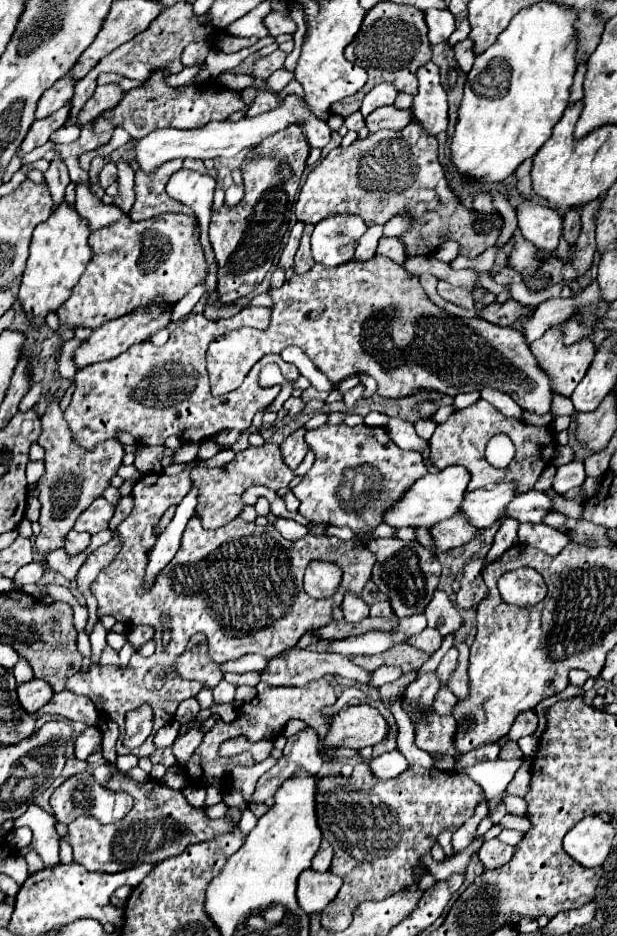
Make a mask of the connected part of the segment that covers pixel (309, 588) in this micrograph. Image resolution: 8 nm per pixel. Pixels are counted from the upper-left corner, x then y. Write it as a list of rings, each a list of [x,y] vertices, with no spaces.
[[[314,561],[304,575],[304,591],[314,599],[332,597],[336,587],[340,585],[340,575],[342,573],[336,573],[334,563]]]

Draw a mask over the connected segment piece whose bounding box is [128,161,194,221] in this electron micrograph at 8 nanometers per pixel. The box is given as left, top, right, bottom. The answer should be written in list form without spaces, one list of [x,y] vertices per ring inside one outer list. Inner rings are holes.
[[[168,161],[168,165],[162,165],[160,169],[156,169],[156,173],[144,173],[140,169],[136,171],[136,183],[134,183],[136,201],[132,205],[132,211],[128,213],[132,221],[152,219],[164,213],[194,215],[188,207],[180,205],[178,201],[172,201],[164,189],[170,175],[176,173],[180,167],[182,161]]]

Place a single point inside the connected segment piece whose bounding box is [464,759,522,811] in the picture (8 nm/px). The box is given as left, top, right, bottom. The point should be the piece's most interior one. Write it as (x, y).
(494, 777)

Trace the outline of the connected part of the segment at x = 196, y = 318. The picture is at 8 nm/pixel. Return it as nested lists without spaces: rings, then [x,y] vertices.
[[[244,307],[234,317],[216,319],[216,321],[206,319],[204,315],[190,315],[188,319],[184,319],[184,323],[180,323],[170,333],[170,339],[162,347],[156,347],[150,341],[144,341],[144,343],[132,345],[130,349],[126,349],[116,359],[102,361],[102,363],[96,363],[96,365],[90,365],[86,369],[76,371],[76,377],[74,377],[76,389],[74,389],[74,395],[72,395],[72,401],[70,401],[68,409],[64,411],[64,419],[70,427],[70,431],[74,433],[76,441],[82,447],[90,449],[90,447],[94,447],[96,443],[100,443],[104,439],[116,437],[118,429],[124,429],[124,431],[132,433],[132,437],[138,441],[138,445],[162,445],[164,439],[170,437],[170,435],[176,435],[176,437],[180,437],[188,443],[202,443],[202,441],[212,439],[216,433],[226,431],[226,429],[238,429],[238,431],[248,429],[252,425],[254,413],[260,407],[270,405],[276,399],[276,395],[280,393],[278,385],[270,387],[270,389],[260,389],[258,387],[256,379],[258,379],[260,369],[268,363],[276,363],[282,369],[284,379],[290,381],[290,383],[294,383],[300,377],[300,371],[296,369],[296,365],[286,363],[280,355],[266,355],[254,365],[254,371],[248,373],[248,377],[244,379],[244,383],[236,391],[214,397],[210,393],[210,385],[208,385],[208,377],[206,377],[206,349],[208,349],[208,343],[216,335],[224,335],[226,331],[232,331],[240,327],[267,329],[270,324],[270,313],[270,309],[266,309],[266,307]]]

